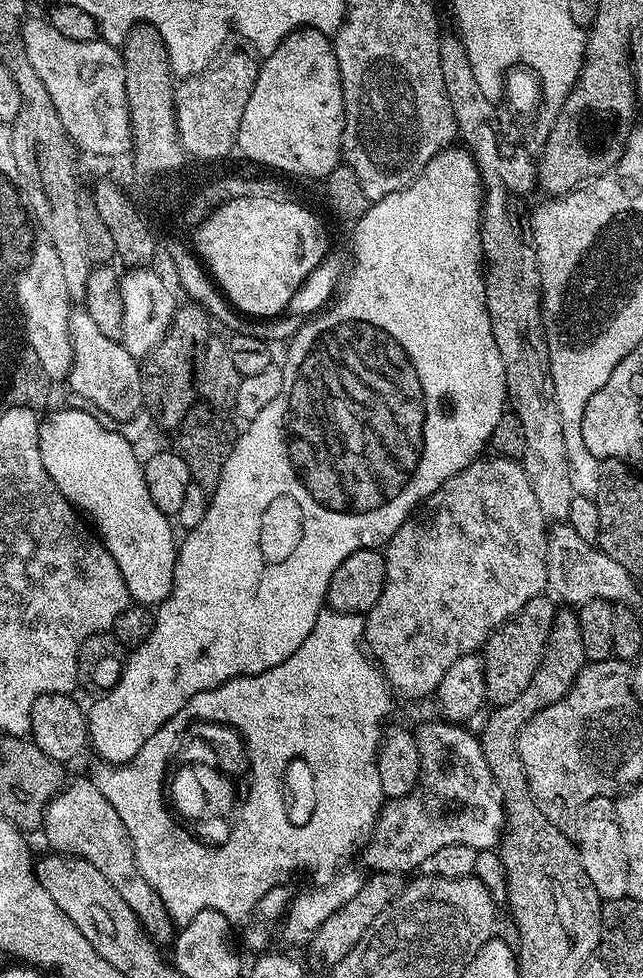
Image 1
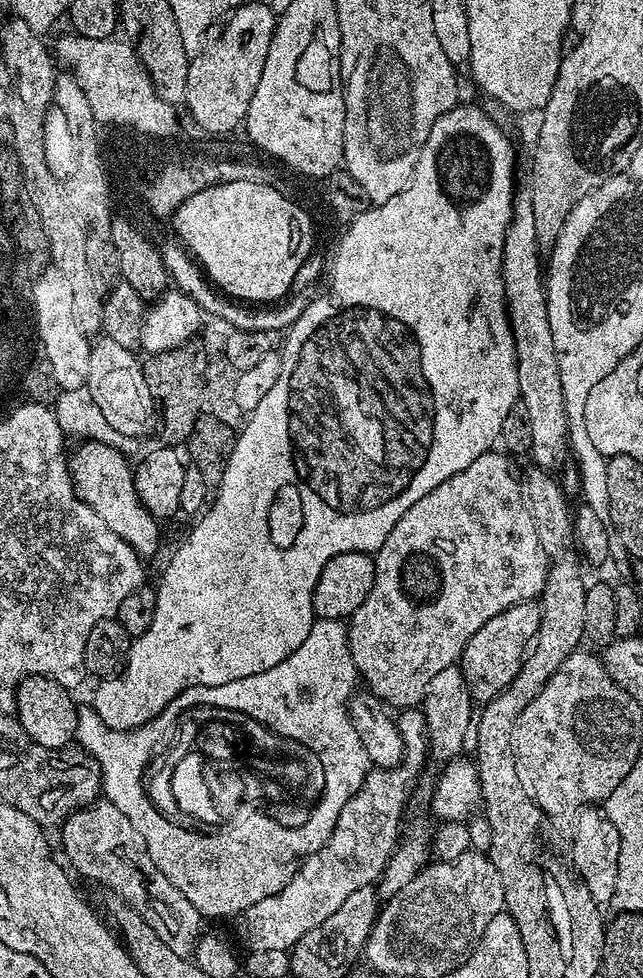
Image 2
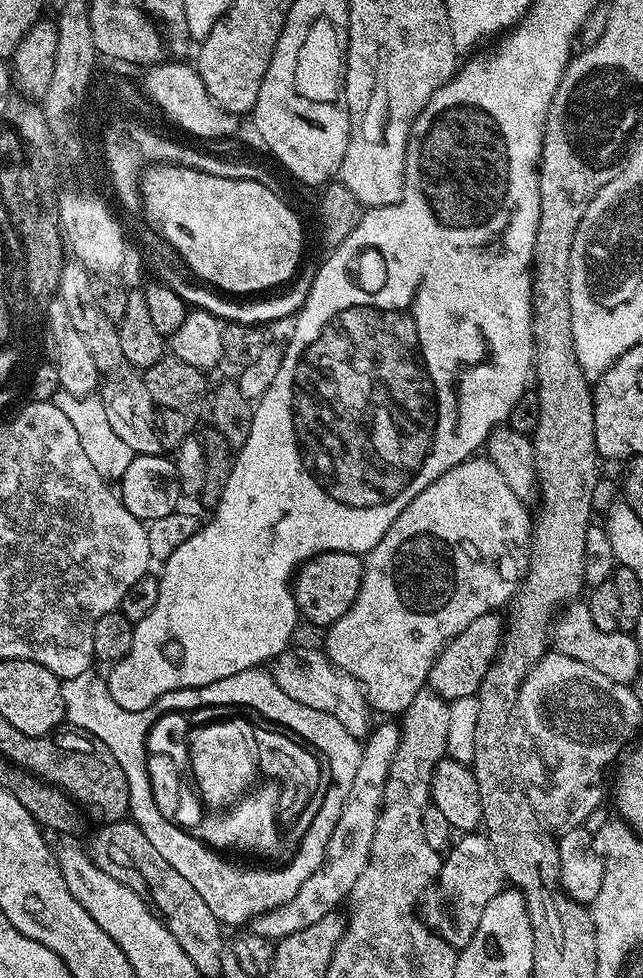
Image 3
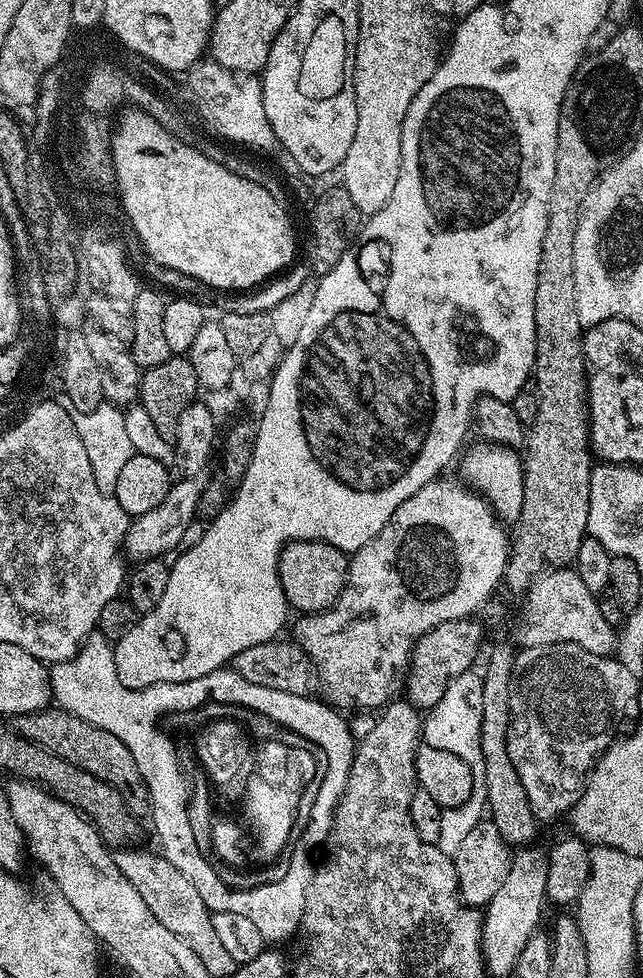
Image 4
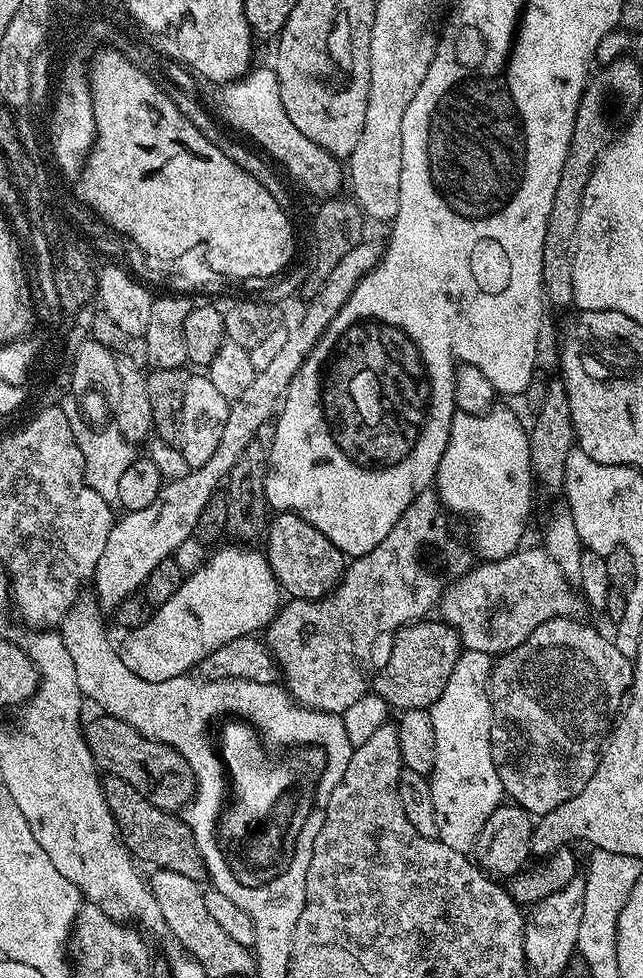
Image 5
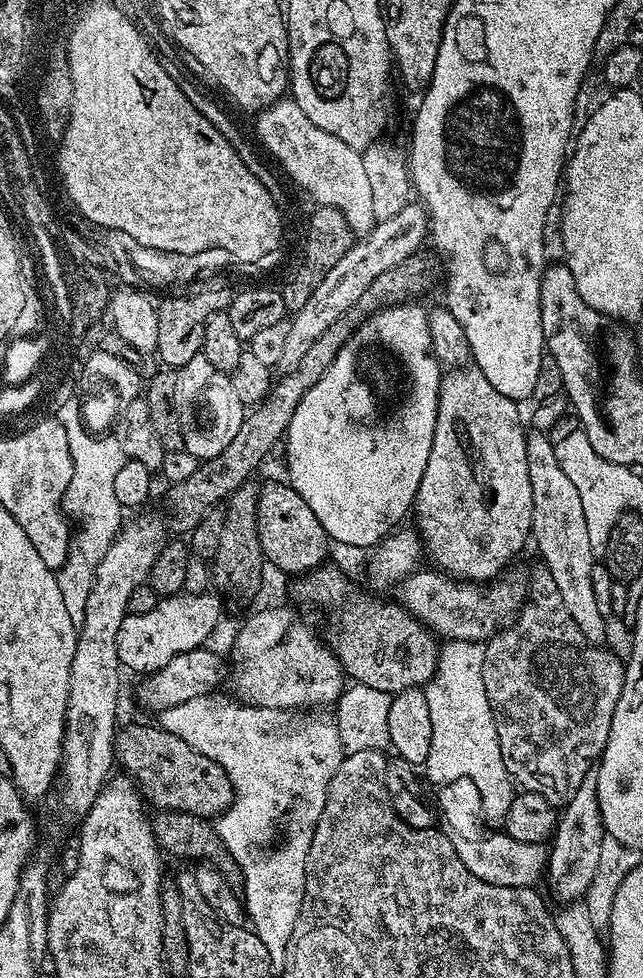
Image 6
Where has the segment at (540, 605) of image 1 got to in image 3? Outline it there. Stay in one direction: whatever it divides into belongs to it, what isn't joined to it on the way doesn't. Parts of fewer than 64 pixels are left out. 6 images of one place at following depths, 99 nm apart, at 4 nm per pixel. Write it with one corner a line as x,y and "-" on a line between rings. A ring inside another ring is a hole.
487,612
482,614
482,618
474,618
474,622
470,622
470,626
462,630
462,634
455,636
440,651
440,657
434,662
428,675
428,684
432,691
449,702
479,693
482,680
486,678
486,670
490,670
500,652
506,631
505,621
501,617
499,620
498,617
496,612

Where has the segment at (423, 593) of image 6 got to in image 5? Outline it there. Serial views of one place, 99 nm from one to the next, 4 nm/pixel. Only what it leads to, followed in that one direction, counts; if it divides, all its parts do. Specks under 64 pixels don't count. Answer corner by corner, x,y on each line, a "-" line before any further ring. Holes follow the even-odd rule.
521,547
501,560
477,563
444,591
438,605
439,619
460,635
461,645
467,651
495,658
522,646
542,622
556,616
580,616
573,585
558,570
558,562
543,547
528,547

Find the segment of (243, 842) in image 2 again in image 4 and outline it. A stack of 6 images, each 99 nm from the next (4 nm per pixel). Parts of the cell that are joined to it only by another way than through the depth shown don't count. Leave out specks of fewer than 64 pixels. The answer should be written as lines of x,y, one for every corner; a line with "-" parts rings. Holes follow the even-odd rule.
87,636
73,660
65,660
51,669
52,700
65,712
114,734
114,738
121,740
126,750
130,750
140,771
140,779
146,785
146,796
148,792
152,799
152,828
160,843
159,851
170,863
178,866
186,878
190,878
190,883
194,890
198,890
202,902
206,902
209,912
243,914
254,922
254,926
258,926
265,942
290,939
295,932
301,931
304,923
306,894
314,871
312,851
327,841
328,833
332,831
332,817
336,815
336,807
346,790
354,751
349,721
343,715
336,720
336,724
332,724
332,720
304,720
304,710
296,713
296,728
300,728
297,735
317,743
328,755
325,777
315,796
320,804
312,804
316,812
307,809
308,825
301,836
299,833
295,837
290,871
270,888
256,892
252,892
252,888
242,890
238,880
232,882
232,874
236,872
224,868
224,834
214,834
208,846
200,846
198,842
194,844
184,814
184,810
190,814
194,806
190,778
188,774
176,776
176,762
172,760
170,746
162,738
160,728
176,724
176,716
182,714
182,708
188,708
188,712
202,712
210,706
222,706
226,726
234,724
242,730
246,754
278,754
280,738
293,733
288,726
288,700
291,695
269,690
266,686
254,686
254,682
246,682
246,678
239,676
235,670
211,672
190,682
155,684
139,690
128,688
118,678
112,649
113,645
105,636

